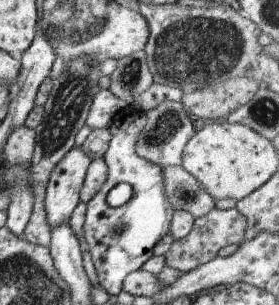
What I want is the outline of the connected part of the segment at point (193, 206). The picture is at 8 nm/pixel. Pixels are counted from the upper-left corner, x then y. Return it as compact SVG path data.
M182 165L161 168L164 174L166 198L175 211L185 210L192 216L202 218L215 207L215 199Z

